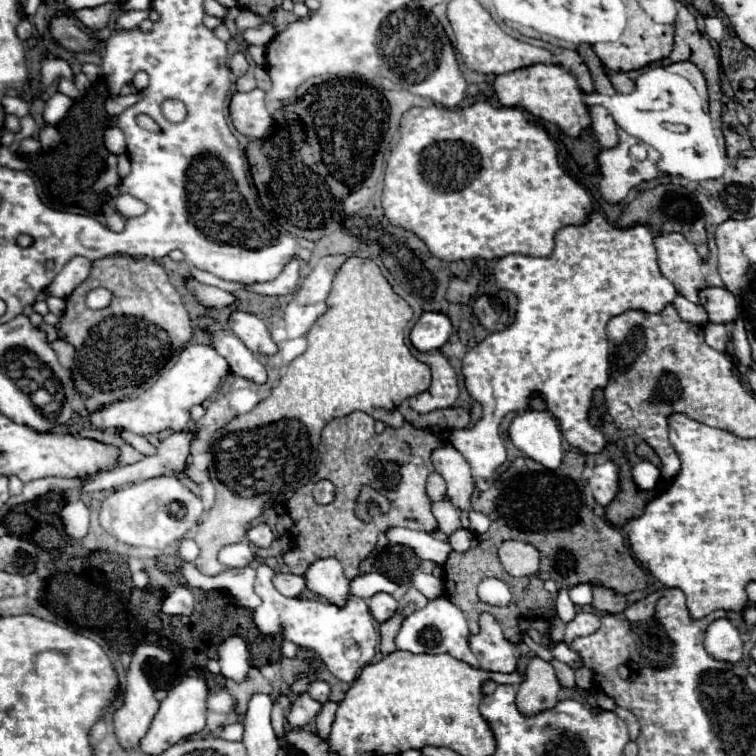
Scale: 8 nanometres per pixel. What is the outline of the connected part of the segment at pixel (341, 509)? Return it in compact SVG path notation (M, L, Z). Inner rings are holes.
M354 411L354 413L346 415L346 417L332 419L324 427L324 431L322 431L322 453L324 455L322 455L318 473L304 487L300 487L288 499L288 505L286 505L288 515L294 521L294 525L290 529L292 545L294 547L284 553L284 563L290 567L290 573L304 575L306 567L314 559L320 559L320 557L336 557L336 559L340 559L340 563L344 567L344 575L348 579L354 579L358 575L358 565L374 551L376 541L378 541L378 535L382 531L392 529L392 527L406 527L406 529L428 531L428 533L430 531L436 531L438 529L438 521L432 515L432 501L430 501L430 497L426 493L426 479L428 479L430 473L434 473L432 461L430 461L432 451L434 449L440 449L440 447L444 447L448 443L450 443L450 433L436 433L432 429L418 429L418 427L414 427L410 423L404 423L400 429L386 427L384 433L376 433L374 431L374 417L370 417L368 413L362 413L362 411ZM320 479L328 479L336 487L336 497L328 505L320 505L312 497L314 483L320 481ZM362 485L370 485L372 489L376 489L378 493L382 493L390 501L392 511L388 513L386 521L382 521L382 525L370 525L370 523L364 523L358 517L354 517L354 503L358 499L358 493L360 493L360 487Z

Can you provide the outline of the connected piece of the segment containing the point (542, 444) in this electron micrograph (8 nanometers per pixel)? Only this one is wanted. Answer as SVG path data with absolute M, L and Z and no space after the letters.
M532 395L528 409L512 419L510 439L526 457L548 469L556 469L562 461L562 433L540 395Z

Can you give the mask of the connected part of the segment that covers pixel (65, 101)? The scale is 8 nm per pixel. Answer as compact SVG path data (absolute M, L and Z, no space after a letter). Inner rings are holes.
M56 93L52 95L48 101L46 101L46 107L44 107L44 123L48 127L56 127L58 121L66 115L66 111L74 105L72 99L68 99L66 95L62 93Z

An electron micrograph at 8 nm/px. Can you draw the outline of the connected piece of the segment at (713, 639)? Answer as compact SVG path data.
M716 619L708 627L704 645L706 651L710 651L710 655L716 659L728 663L738 663L742 659L742 637L728 619Z

